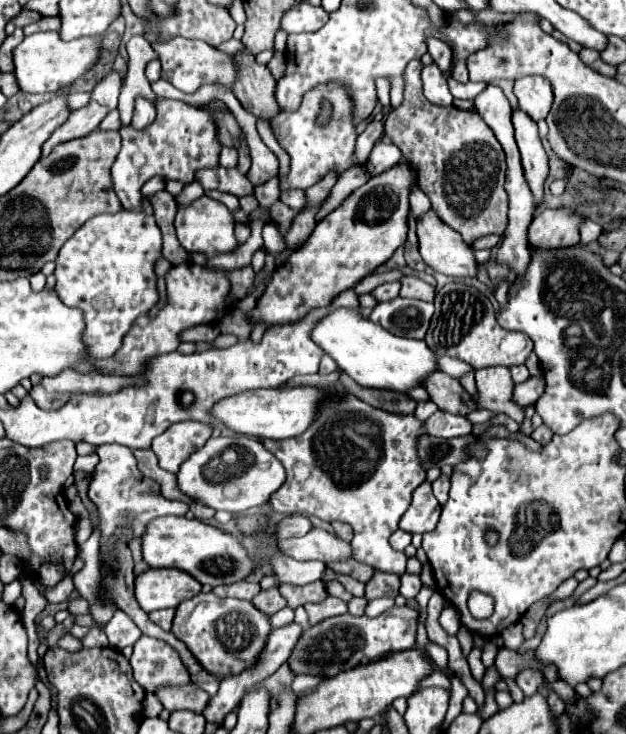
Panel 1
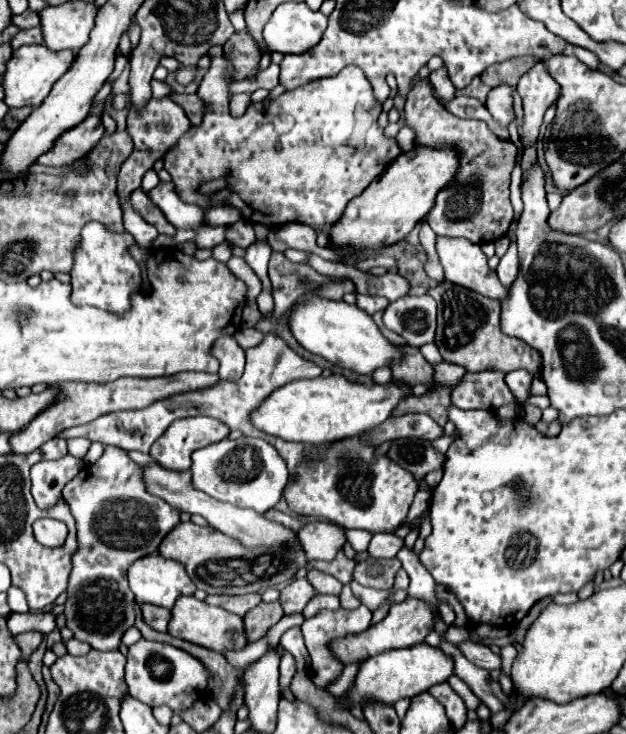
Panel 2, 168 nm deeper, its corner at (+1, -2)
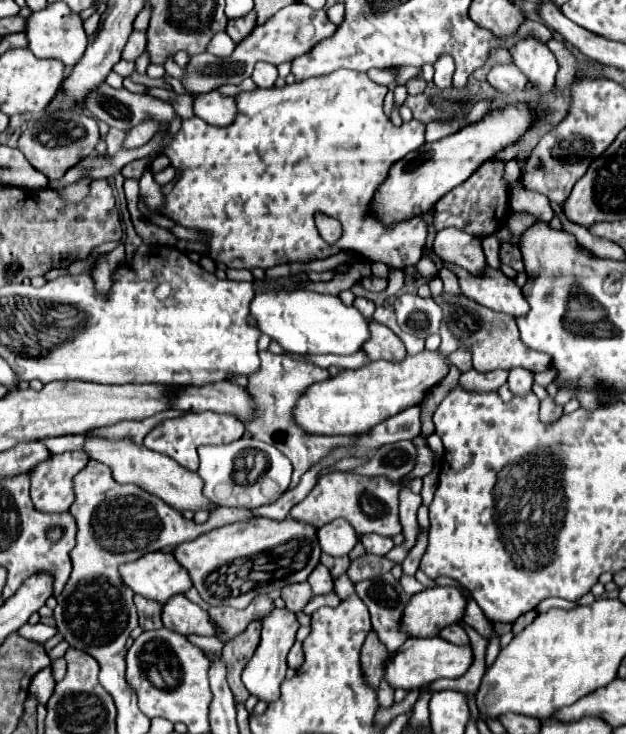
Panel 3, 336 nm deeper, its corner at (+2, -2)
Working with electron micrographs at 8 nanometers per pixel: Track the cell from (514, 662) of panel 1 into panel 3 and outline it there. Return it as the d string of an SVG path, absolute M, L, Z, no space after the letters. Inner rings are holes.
M457 623L455 625L449 625L449 627L443 627L439 631L439 637L443 637L445 641L451 641L455 645L467 645L469 643L469 637L467 637L465 629L461 625L457 625Z

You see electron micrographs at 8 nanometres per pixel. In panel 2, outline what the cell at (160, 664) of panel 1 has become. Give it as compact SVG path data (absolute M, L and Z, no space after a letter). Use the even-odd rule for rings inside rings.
M140 639L128 651L128 663L126 663L128 691L132 697L150 707L168 705L175 714L179 714L206 694L204 691L207 690L207 682L208 671L204 669L204 665L198 659L184 653L182 649L176 649L168 643Z

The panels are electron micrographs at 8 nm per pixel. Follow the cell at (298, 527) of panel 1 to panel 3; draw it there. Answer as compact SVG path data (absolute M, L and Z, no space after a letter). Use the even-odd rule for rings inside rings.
M335 519L319 529L319 543L325 553L331 557L343 557L347 555L355 543L359 541L353 525L343 519Z

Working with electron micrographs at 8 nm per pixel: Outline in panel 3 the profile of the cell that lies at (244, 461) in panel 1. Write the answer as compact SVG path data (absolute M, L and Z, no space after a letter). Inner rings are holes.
M241 437L227 445L203 445L199 451L199 477L203 479L203 495L219 507L255 509L277 501L291 483L293 465L273 445L253 437Z

